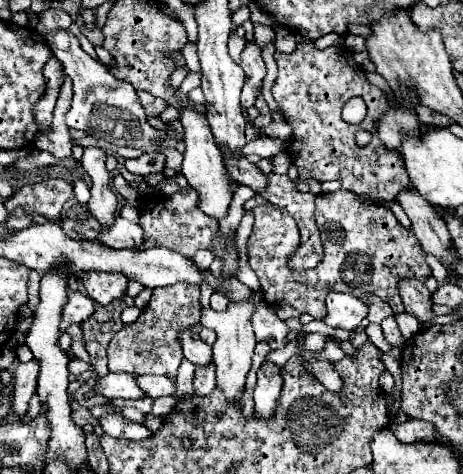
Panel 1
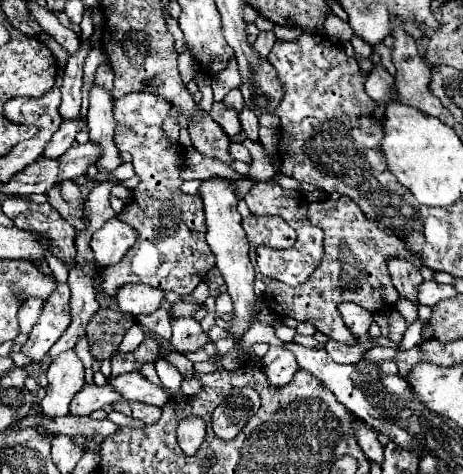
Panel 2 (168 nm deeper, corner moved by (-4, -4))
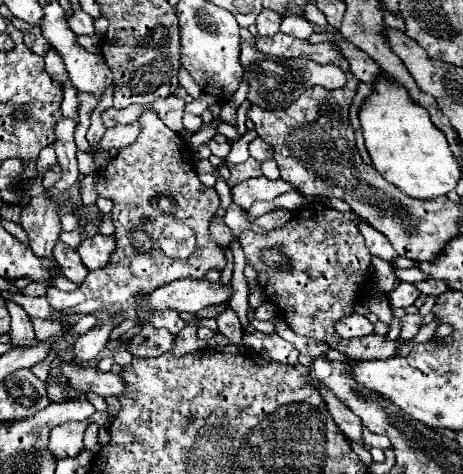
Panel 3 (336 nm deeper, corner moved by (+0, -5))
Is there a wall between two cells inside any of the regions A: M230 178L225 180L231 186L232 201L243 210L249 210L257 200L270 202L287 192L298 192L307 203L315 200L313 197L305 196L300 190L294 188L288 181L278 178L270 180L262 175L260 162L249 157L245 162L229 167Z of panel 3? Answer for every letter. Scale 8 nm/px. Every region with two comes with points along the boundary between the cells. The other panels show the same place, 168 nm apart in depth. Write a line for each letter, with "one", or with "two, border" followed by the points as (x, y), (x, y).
A: two, border (261, 175), (249, 177), (231, 187)

